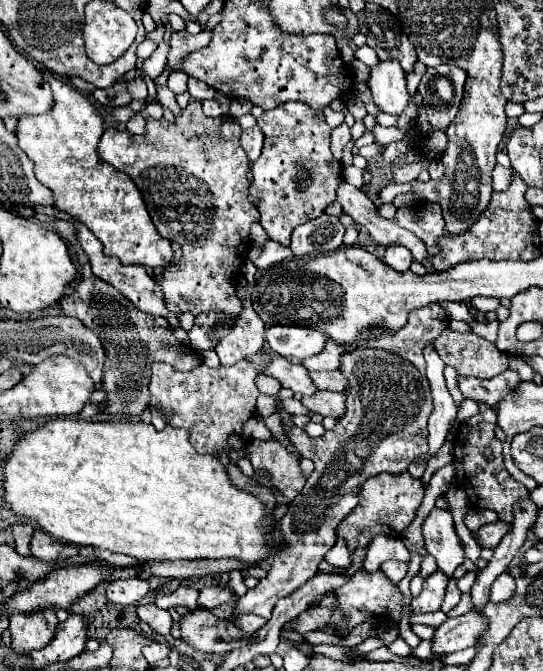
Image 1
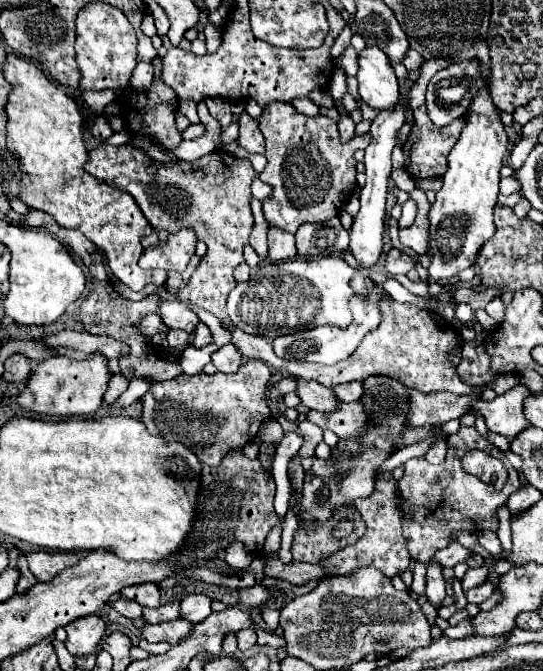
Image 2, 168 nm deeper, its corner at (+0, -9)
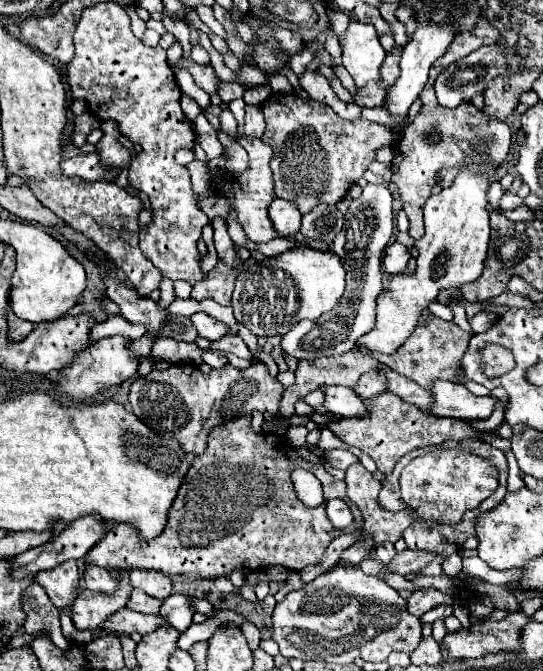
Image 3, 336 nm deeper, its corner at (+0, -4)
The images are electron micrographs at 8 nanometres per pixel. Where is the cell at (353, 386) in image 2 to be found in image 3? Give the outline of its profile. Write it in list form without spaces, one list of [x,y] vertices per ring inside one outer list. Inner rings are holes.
[[[377,372],[363,374],[363,378],[359,378],[359,382],[353,386],[353,392],[359,398],[373,398],[375,394],[385,392],[385,380],[381,380],[381,376],[377,376]]]

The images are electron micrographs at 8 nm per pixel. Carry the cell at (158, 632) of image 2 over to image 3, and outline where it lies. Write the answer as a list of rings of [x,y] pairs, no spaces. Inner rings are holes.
[[[123,608],[121,612],[117,612],[117,616],[109,618],[109,624],[103,630],[111,630],[115,634],[151,634],[157,628],[165,626],[167,622],[161,616],[147,616],[147,614],[137,614],[129,608]]]

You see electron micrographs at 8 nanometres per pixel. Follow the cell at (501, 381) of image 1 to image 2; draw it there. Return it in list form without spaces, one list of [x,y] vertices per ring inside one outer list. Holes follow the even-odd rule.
[[[409,389],[409,425],[443,425],[451,419],[459,419],[471,401],[479,399],[481,393],[455,395],[455,393],[421,393]]]

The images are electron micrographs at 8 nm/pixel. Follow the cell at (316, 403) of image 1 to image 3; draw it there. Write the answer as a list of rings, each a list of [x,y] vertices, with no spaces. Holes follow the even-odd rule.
[[[383,392],[365,400],[365,408],[367,408],[365,416],[337,418],[331,420],[327,428],[339,440],[347,442],[351,448],[359,448],[361,452],[369,454],[383,474],[391,474],[399,458],[419,446],[443,444],[445,440],[461,440],[465,436],[479,438],[479,432],[473,430],[467,422],[439,418],[427,412],[417,412],[415,408],[409,408],[409,404],[403,404],[403,400],[397,400],[397,396],[393,396],[391,392]]]

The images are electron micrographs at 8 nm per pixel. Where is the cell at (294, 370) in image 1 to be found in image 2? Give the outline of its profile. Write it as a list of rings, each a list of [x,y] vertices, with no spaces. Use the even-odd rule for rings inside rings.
[[[297,379],[297,395],[301,397],[303,405],[315,411],[323,411],[329,413],[333,409],[337,409],[339,399],[333,393],[331,387],[325,387],[317,381],[305,381],[305,379]]]

